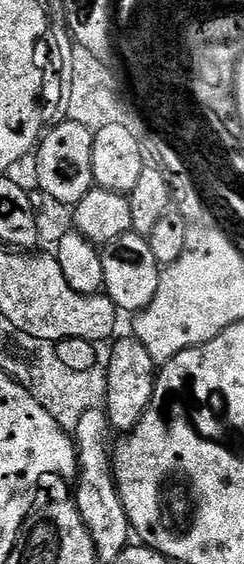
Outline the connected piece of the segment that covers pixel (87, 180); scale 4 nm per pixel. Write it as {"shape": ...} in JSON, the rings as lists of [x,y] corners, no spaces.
{"shape":[[[69,118],[62,121],[54,129],[47,131],[38,141],[36,157],[38,156],[38,188],[43,197],[54,199],[57,203],[73,206],[88,194],[90,188],[95,187],[94,175],[92,174],[92,142],[94,133],[88,126],[80,126],[80,122],[72,122]]]}

